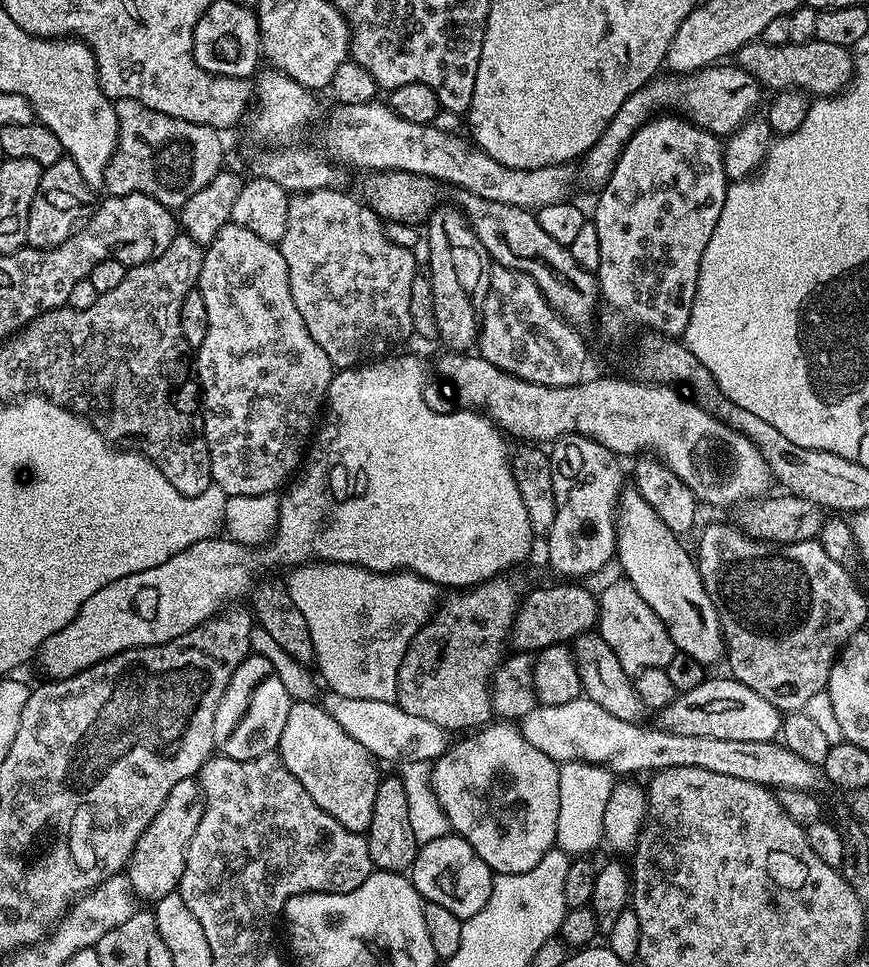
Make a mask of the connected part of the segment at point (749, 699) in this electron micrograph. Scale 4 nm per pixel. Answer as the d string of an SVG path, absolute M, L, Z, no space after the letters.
M706 678L694 690L681 692L677 695L670 706L659 709L658 720L659 727L665 732L674 734L706 734L706 738L734 738L738 742L766 742L767 740L776 740L780 734L782 723L782 713L762 694L754 694L750 686L742 686L737 680L725 678L725 680L712 680Z

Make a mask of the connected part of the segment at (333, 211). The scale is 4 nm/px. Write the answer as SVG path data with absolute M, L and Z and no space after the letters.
M333 186L295 193L288 202L286 234L282 234L278 245L282 258L286 258L294 306L298 306L298 314L302 314L302 322L306 322L306 330L310 330L310 338L326 350L326 358L330 358L336 370L355 368L361 362L383 357L395 349L392 348L395 344L413 335L410 282L414 282L418 274L411 250L384 236L385 225L372 205L338 189Z

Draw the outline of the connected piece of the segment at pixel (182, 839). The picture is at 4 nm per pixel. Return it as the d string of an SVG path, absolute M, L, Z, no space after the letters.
M199 779L178 782L174 790L166 794L162 810L154 814L154 822L146 826L142 838L138 838L136 849L132 851L132 859L128 861L126 875L139 897L144 899L145 896L149 902L155 902L179 889L186 850L190 846L190 838L194 838L194 830L198 830L198 822L202 822L203 813L204 791L200 788Z

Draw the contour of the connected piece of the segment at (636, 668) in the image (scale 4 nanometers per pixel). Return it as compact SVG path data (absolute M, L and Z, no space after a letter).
M619 579L613 584L606 585L604 593L599 593L598 635L608 643L610 650L614 650L614 654L618 654L618 662L622 662L622 670L626 670L630 674L642 672L647 668L667 668L670 658L674 658L674 654L678 651L675 642L670 638L670 634L664 623L658 618L658 614L654 614L654 610L650 610L650 606L646 606L642 594L638 594L638 590L634 590L634 586L628 579Z

